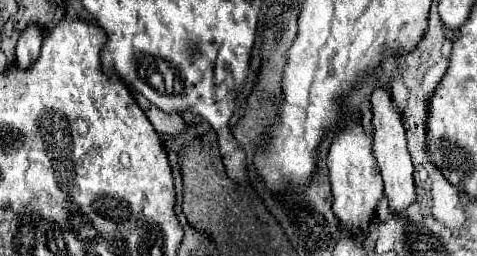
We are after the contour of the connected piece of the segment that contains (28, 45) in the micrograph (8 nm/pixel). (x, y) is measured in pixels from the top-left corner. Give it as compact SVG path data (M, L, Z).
M30 23L30 25L24 29L24 33L20 35L18 45L16 45L16 63L18 63L22 69L28 67L28 65L38 57L42 39L44 39L44 31L42 31L40 25L36 25L36 23Z

